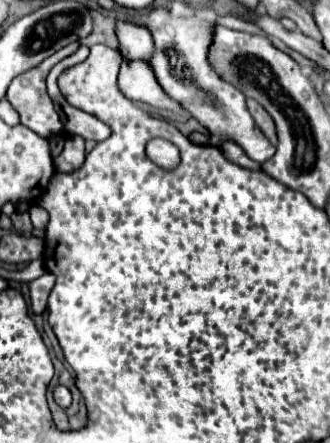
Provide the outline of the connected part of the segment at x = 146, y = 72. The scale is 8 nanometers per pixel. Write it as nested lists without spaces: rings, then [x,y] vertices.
[[[122,61],[120,75],[118,75],[118,87],[124,97],[130,101],[144,101],[158,109],[170,109],[170,111],[184,111],[178,103],[174,103],[158,85],[152,69],[144,61]]]

